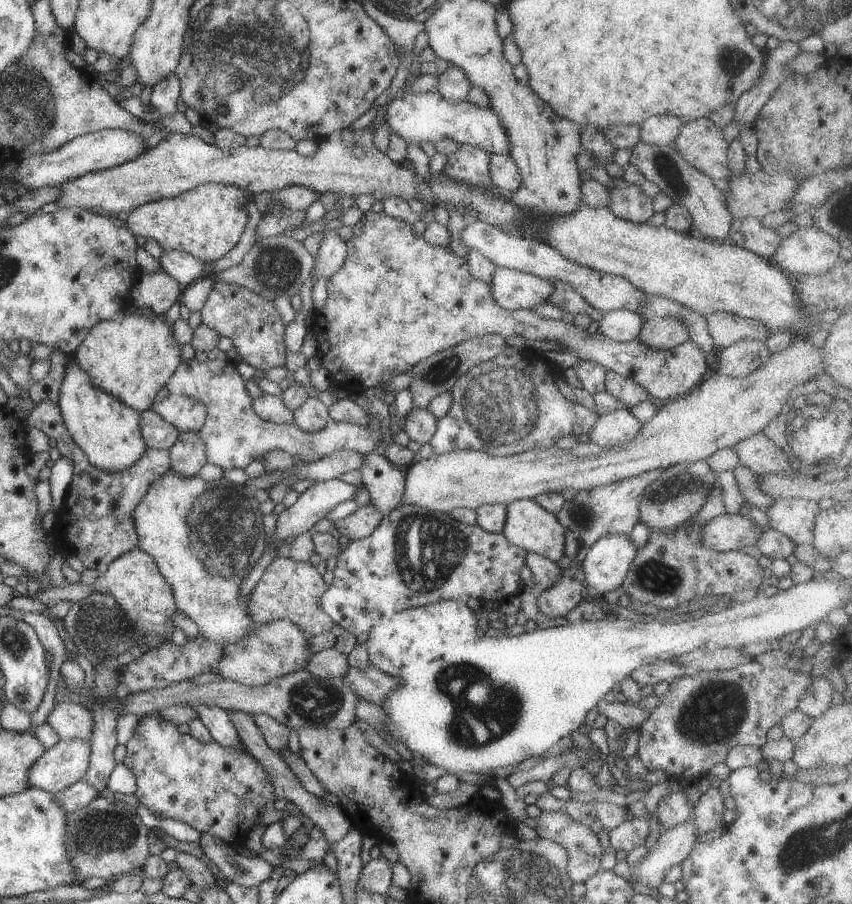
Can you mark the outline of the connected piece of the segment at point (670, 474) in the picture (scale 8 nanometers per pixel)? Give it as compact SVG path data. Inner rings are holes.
M705 459L694 462L684 461L669 466L644 491L644 496L638 506L640 508L639 522L644 522L652 531L666 531L683 526L704 506L711 492L712 483L716 483L719 476L710 468Z

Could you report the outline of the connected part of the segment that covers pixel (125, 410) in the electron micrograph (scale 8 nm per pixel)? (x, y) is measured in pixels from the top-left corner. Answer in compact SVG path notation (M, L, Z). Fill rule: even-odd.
M68 357L58 396L58 405L68 432L96 468L108 472L122 472L130 468L147 448L140 432L141 411L126 406L102 388L96 388L94 380L78 366L76 358Z

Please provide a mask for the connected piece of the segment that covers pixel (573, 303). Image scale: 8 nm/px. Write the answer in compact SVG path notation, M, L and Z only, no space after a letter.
M550 278L549 281L554 284L554 292L548 296L546 303L565 313L572 312L574 315L584 313L592 320L602 320L604 312L595 309L572 284L554 278Z

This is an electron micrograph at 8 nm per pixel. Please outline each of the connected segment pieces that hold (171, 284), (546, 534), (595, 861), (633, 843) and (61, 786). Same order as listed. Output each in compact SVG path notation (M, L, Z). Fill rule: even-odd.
M164 270L138 276L131 288L131 302L154 307L157 314L165 313L174 303L179 301L182 286Z
M522 499L506 505L506 522L503 534L510 544L523 548L528 553L545 556L548 560L558 563L564 556L564 528L559 520L534 499Z
M542 811L535 830L538 837L557 842L566 849L568 852L567 871L574 883L585 883L588 878L594 876L594 873L601 869L600 860L604 849L600 846L598 836L590 827L572 819L568 813Z
M634 817L609 831L609 841L614 851L624 850L629 853L638 846L644 846L649 833L650 822L646 817Z
M59 740L33 764L30 787L56 794L85 778L89 767L91 740Z

